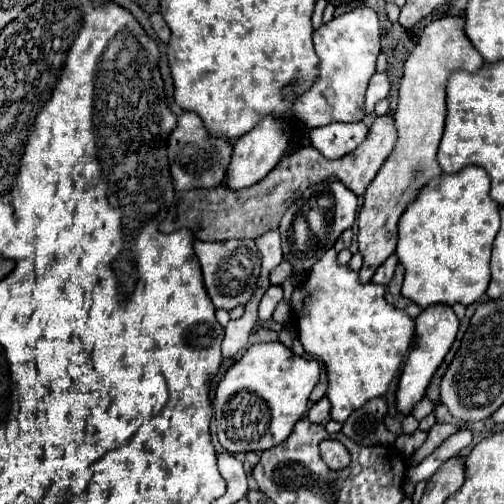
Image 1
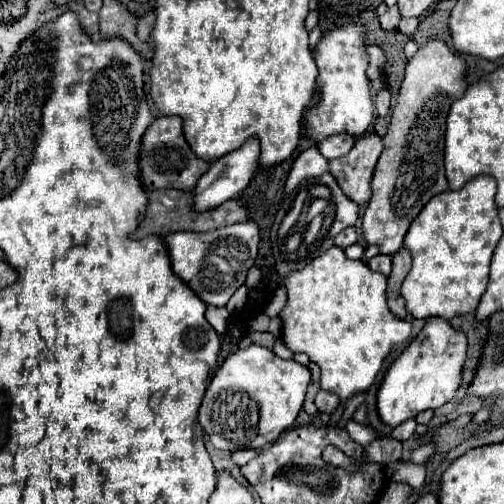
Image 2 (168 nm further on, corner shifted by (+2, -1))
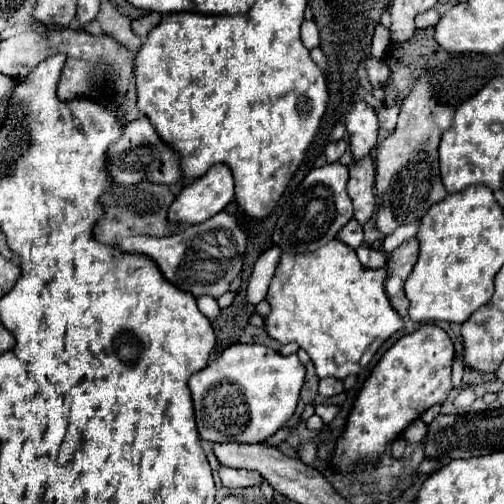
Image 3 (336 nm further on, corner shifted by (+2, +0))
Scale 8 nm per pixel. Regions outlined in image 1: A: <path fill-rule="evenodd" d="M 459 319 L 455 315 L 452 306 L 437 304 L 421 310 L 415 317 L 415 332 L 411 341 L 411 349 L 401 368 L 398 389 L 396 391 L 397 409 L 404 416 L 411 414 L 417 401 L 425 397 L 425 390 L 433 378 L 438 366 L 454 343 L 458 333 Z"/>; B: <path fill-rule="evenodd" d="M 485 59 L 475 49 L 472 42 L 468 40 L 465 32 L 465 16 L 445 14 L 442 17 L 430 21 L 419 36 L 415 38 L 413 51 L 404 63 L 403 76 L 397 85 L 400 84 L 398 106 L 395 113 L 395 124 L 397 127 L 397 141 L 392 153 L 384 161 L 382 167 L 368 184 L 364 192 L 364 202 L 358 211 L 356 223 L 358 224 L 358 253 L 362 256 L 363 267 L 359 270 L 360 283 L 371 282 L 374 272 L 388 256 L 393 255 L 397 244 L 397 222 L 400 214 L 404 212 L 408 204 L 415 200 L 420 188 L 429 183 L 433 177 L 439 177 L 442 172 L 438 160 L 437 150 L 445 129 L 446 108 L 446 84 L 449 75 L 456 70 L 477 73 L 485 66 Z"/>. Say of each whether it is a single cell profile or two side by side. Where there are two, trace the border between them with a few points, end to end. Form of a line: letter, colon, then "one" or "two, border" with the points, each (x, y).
A: one
B: one

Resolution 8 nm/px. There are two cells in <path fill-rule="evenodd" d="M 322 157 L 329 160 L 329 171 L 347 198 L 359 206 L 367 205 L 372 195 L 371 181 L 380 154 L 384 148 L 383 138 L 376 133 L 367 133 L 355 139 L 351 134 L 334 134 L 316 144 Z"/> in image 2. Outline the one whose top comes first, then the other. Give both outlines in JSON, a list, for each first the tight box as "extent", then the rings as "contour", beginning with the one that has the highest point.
[{"extent":[329,132,383,206],"contour":[[[370,132],[357,139],[348,154],[329,161],[329,171],[342,192],[359,206],[370,201],[371,181],[383,148],[383,138]]]},{"extent":[316,133,355,161],"contour":[[[343,133],[323,138],[323,140],[316,145],[322,153],[322,157],[332,161],[338,157],[348,154],[348,152],[350,152],[354,147],[355,141],[355,136]]]}]

